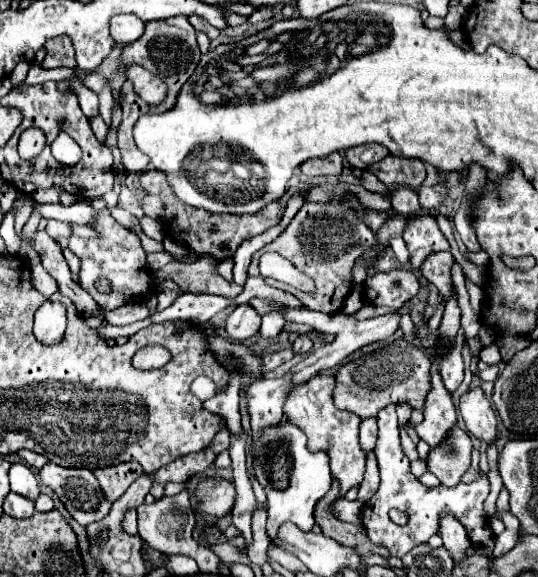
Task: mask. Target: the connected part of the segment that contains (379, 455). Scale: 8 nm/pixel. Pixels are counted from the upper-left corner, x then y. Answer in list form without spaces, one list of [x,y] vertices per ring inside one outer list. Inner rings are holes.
[[[386,406],[382,408],[378,414],[376,414],[376,420],[378,420],[378,442],[376,442],[376,460],[378,460],[378,470],[380,470],[380,490],[376,490],[376,494],[364,504],[362,508],[362,524],[366,528],[366,534],[370,536],[370,540],[378,546],[386,546],[390,550],[392,556],[396,558],[402,558],[408,550],[412,550],[416,544],[420,542],[428,542],[430,536],[434,536],[438,532],[438,524],[436,524],[436,516],[448,508],[450,512],[454,512],[454,516],[464,524],[472,544],[476,548],[494,548],[494,534],[488,526],[488,518],[484,514],[484,500],[490,492],[490,482],[486,478],[480,478],[472,484],[458,484],[458,486],[452,486],[452,488],[446,488],[446,486],[436,486],[436,488],[426,488],[416,476],[412,476],[410,472],[410,464],[408,464],[408,458],[406,454],[402,452],[402,446],[400,446],[400,436],[398,436],[398,420],[396,420],[396,406]],[[396,508],[396,510],[404,510],[410,514],[410,520],[406,526],[396,526],[390,518],[388,518],[388,512]]]

